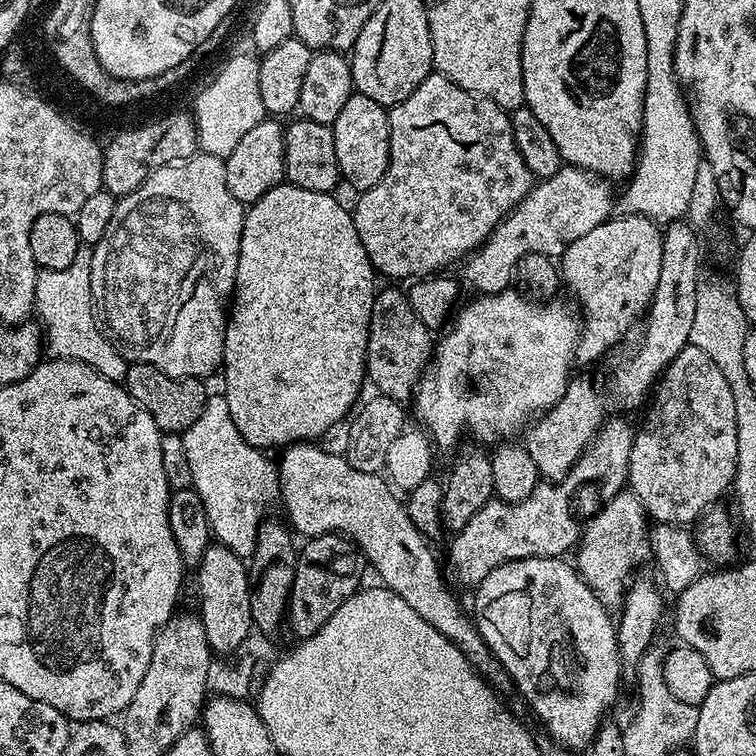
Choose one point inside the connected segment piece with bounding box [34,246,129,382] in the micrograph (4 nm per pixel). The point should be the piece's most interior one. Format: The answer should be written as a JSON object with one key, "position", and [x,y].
{"position":[63,297]}

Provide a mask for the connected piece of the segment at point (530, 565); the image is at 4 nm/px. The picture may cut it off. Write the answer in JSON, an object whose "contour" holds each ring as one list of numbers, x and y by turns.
{"contour":[[558,556,522,558,490,570,490,574,486,574,486,578,474,588,474,623,514,688,516,684,529,710,544,720,544,728,548,731,545,733,564,748,584,750,596,737,602,721,609,715,608,707,620,692,620,655,616,624,613,617,612,620,608,617,611,616,609,609,604,607,596,592,590,590,575,567,566,561]]}

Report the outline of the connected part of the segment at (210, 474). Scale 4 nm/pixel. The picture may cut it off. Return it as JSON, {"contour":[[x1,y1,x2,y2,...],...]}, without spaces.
{"contour":[[211,393,203,407,202,415,181,435,190,465,192,486,204,506,211,535,228,549,234,550,241,558,251,557,256,545,257,530,263,524,266,513,280,497,280,475,277,465,265,457,261,449,250,446,230,416,229,403,223,393]]}

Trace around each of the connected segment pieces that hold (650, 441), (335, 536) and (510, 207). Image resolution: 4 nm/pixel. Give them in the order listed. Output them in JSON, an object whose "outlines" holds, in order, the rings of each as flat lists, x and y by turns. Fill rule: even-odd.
{"outlines":[[[688,343,686,347,664,367,663,374,654,385,654,391,650,396,650,403,647,405,648,413,644,416,640,428,635,429,632,437,632,449,630,450,630,462,626,473,627,487,642,502,644,511,656,524,678,524,681,526,692,526,699,521,700,517,717,503,716,500,724,491,733,487,736,478,736,459,738,458,738,426,734,426,734,394,730,394,730,386,726,383,726,377,722,370,714,366,713,360,698,346]],[[339,532,311,537,305,548,299,549,294,570,292,593,288,599,286,628,296,635,297,641,309,640,361,587,366,561,363,552,355,547,351,540]],[[435,70,431,72,418,86,418,90,414,90,414,94,410,94,410,98,406,98,400,104,388,109,388,125,390,126,390,158,386,166,386,174,382,174,382,178,377,184,370,186,365,192,359,193,355,197,357,199,356,208,351,209,352,221,358,230,358,238,370,258,373,269,381,277,430,277,433,274,440,274,448,270,446,268,450,267,451,264,453,266,459,265,465,256,469,256,483,244,484,239,520,205,522,198,526,198,526,194,534,187,532,172,526,166,526,162,516,145,509,113,498,107,490,98,474,94,470,90,462,90,462,86,450,82,450,78,446,78,440,72]]]}

